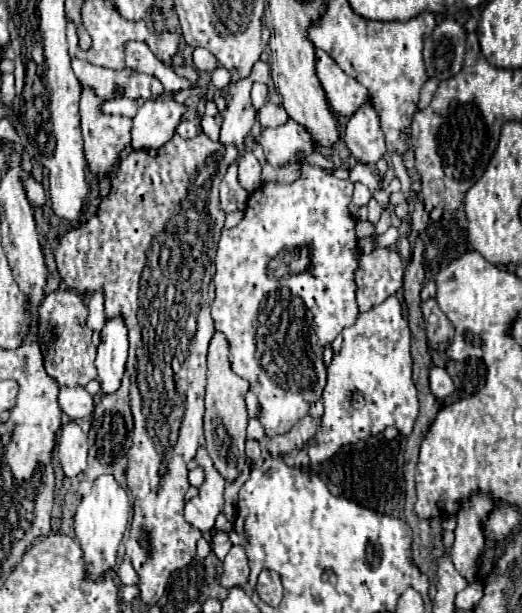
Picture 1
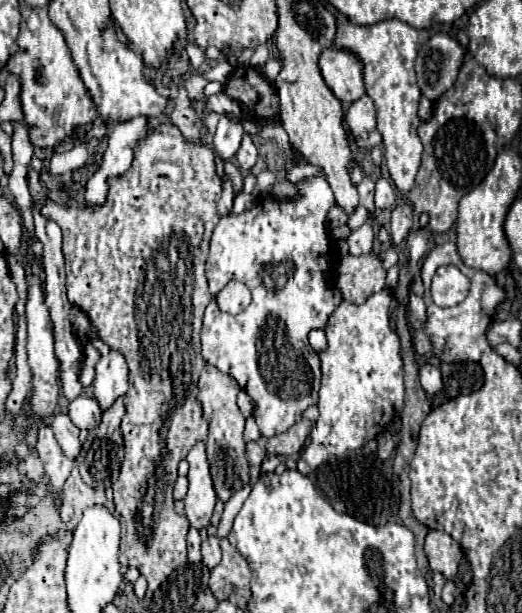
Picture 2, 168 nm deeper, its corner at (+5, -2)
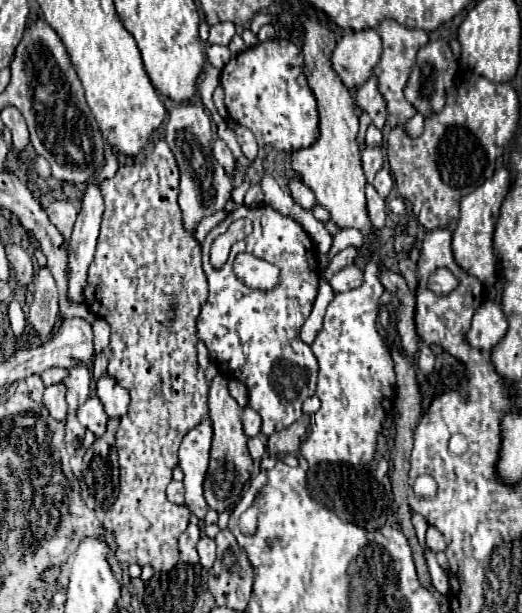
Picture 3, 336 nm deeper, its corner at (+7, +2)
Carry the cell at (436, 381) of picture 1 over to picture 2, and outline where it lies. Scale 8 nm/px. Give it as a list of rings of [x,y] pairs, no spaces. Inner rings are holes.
[[[423,365],[419,369],[419,377],[421,377],[421,387],[425,389],[427,395],[435,395],[437,391],[443,389],[443,381],[441,381],[441,373],[439,373],[439,367],[433,367],[433,365]]]

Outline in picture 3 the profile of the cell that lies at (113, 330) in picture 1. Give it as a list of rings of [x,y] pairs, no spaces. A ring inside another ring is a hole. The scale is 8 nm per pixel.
[[[103,377],[97,381],[97,397],[103,401],[107,415],[113,419],[121,419],[129,409],[129,393],[111,377]]]

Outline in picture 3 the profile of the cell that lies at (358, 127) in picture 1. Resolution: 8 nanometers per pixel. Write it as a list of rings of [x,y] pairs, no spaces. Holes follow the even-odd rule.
[[[371,77],[367,83],[363,83],[357,93],[355,93],[355,103],[359,109],[367,111],[373,125],[383,129],[385,121],[387,121],[387,103],[377,87],[377,77]]]

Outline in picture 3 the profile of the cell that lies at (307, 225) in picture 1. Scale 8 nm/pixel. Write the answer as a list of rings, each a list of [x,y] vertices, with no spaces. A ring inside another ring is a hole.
[[[243,205],[233,209],[217,227],[209,231],[201,249],[203,271],[209,281],[209,299],[201,309],[197,335],[207,345],[217,369],[245,383],[249,407],[253,407],[263,419],[263,433],[271,435],[275,431],[287,429],[301,417],[301,403],[315,395],[317,385],[317,359],[311,347],[299,337],[299,331],[317,297],[317,251],[313,249],[309,235],[295,219],[283,217],[267,205]],[[239,217],[249,217],[253,221],[253,233],[243,241],[237,241],[231,247],[227,263],[221,269],[215,269],[209,263],[211,243]],[[243,251],[269,259],[269,263],[275,263],[281,269],[281,283],[273,291],[253,291],[233,275],[233,259]]]

